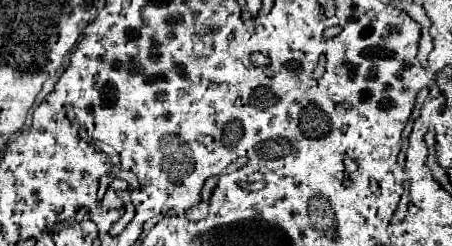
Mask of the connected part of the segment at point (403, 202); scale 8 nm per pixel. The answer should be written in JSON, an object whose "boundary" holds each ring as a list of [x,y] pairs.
{"boundary":[[[408,181],[404,182],[403,186],[404,186],[404,194],[401,196],[400,202],[398,204],[398,208],[397,208],[397,214],[393,216],[392,219],[392,223],[397,225],[400,224],[400,222],[402,222],[406,216],[406,212],[407,212],[407,204],[409,202],[409,188],[410,183]]]}

